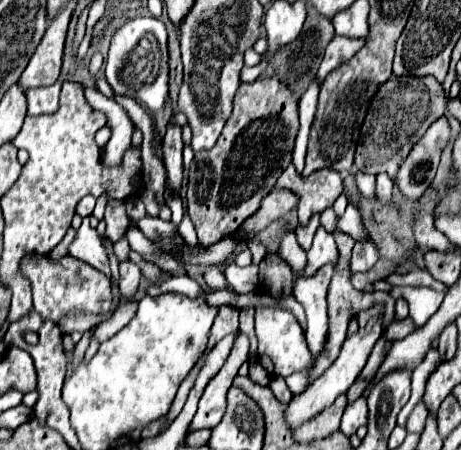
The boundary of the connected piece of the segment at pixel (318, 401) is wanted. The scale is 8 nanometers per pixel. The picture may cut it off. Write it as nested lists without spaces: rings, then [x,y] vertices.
[[[372,306],[370,310],[362,310],[358,314],[358,322],[360,322],[360,330],[358,334],[350,336],[344,340],[342,344],[342,350],[340,350],[340,356],[334,360],[334,364],[320,376],[316,378],[302,394],[298,394],[296,398],[292,398],[288,404],[286,404],[286,412],[284,412],[284,420],[286,424],[290,426],[290,430],[296,430],[300,428],[304,422],[312,420],[314,416],[318,416],[324,408],[332,406],[334,400],[340,396],[340,394],[346,394],[346,390],[354,384],[354,380],[358,378],[360,370],[364,368],[376,340],[380,338],[382,334],[382,308],[380,306]]]

